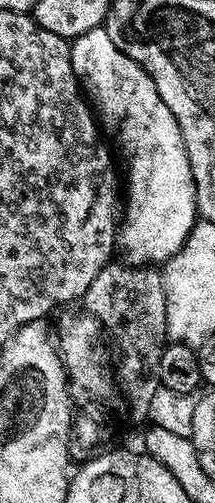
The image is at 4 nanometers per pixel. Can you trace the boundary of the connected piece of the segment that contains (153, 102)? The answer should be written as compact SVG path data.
M95 27L86 33L82 33L78 38L71 40L72 64L74 65L74 73L77 81L82 85L82 90L90 100L91 106L94 108L94 114L98 120L99 126L105 132L112 131L112 135L116 138L116 143L120 146L120 155L124 158L124 163L128 166L128 183L126 179L126 206L122 211L122 222L118 232L118 247L122 252L123 258L133 265L163 265L169 259L173 259L178 252L184 247L184 242L188 234L192 232L192 226L198 222L198 212L196 209L196 186L192 180L190 173L190 161L186 157L186 149L182 141L182 133L178 129L178 121L174 121L174 113L170 113L170 109L166 109L166 101L162 101L162 97L158 97L158 89L154 85L154 81L144 71L143 67L139 67L130 57L126 57L126 53L122 53L118 49L118 45L114 45L114 41L110 41L110 33L104 27Z

